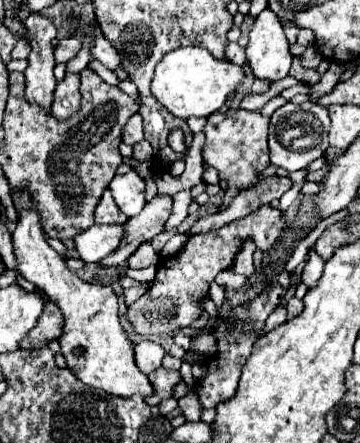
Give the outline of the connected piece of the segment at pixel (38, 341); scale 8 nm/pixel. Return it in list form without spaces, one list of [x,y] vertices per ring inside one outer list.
[[[47,300],[37,326],[21,342],[21,348],[27,348],[27,350],[43,348],[49,342],[59,340],[61,332],[63,332],[63,314],[59,314],[59,306],[55,306],[51,300]]]

